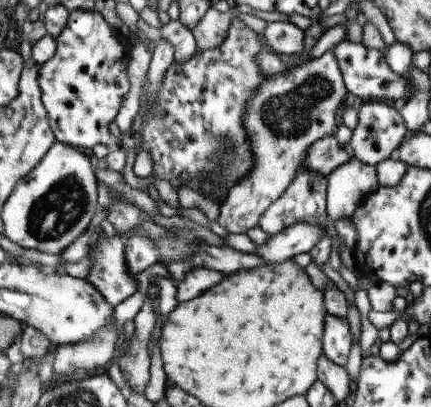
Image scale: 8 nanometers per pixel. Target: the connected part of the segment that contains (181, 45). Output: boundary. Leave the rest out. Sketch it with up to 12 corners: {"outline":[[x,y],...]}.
{"outline":[[180,20],[160,28],[161,37],[175,47],[175,62],[199,52],[192,29]]}

